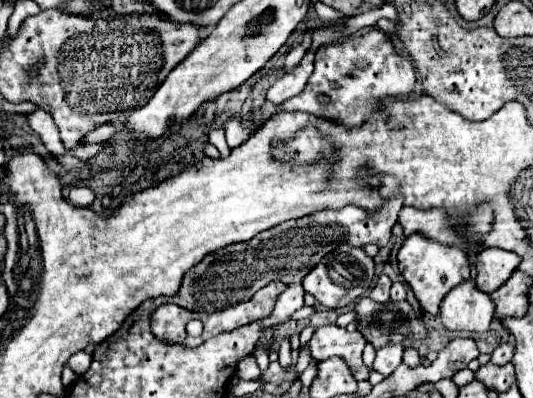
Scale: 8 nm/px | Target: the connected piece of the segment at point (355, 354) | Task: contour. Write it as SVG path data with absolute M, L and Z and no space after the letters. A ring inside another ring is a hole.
M335 324L320 326L312 335L309 344L311 344L311 356L315 360L321 362L325 358L339 356L347 362L347 366L351 368L357 382L369 378L371 368L367 368L361 360L365 340L363 340L363 334L359 330L349 334L346 328Z

